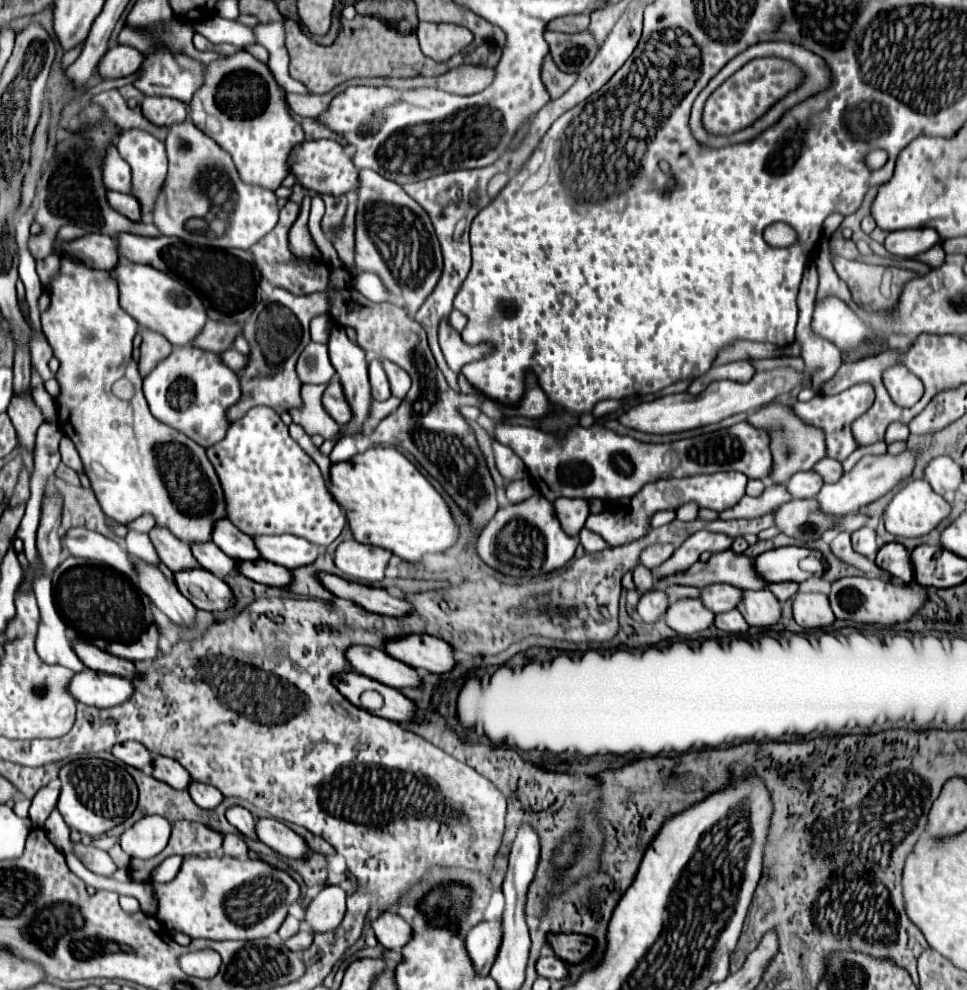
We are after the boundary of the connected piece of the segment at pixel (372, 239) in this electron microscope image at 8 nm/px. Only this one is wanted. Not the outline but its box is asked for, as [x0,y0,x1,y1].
[355,170,443,316]

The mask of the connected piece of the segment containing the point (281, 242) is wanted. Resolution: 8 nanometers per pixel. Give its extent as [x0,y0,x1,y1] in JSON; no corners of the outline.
[251,202,331,296]

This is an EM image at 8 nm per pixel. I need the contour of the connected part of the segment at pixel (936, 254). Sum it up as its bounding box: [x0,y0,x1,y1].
[915,244,946,268]

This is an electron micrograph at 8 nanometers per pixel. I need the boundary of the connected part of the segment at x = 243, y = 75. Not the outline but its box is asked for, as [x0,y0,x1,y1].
[189,50,303,190]

